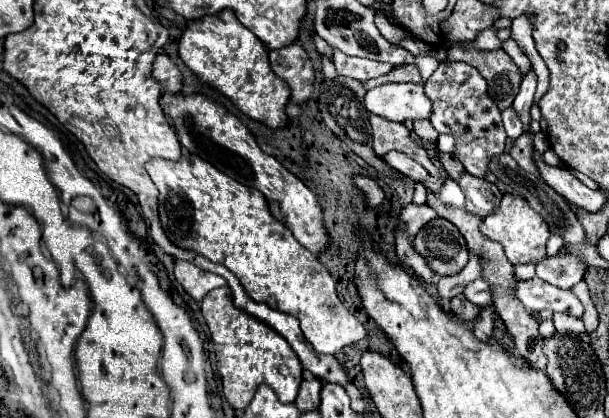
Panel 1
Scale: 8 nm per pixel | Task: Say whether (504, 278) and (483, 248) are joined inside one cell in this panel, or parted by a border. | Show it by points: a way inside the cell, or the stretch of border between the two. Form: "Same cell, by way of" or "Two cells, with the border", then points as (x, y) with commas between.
Same cell, by way of (497, 261)

